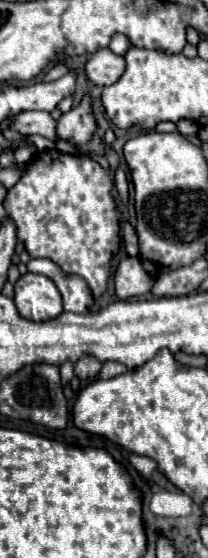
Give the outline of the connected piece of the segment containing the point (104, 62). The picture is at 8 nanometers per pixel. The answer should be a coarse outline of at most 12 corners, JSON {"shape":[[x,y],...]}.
{"shape":[[109,47],[95,51],[85,65],[99,87],[119,81],[125,57]]}

